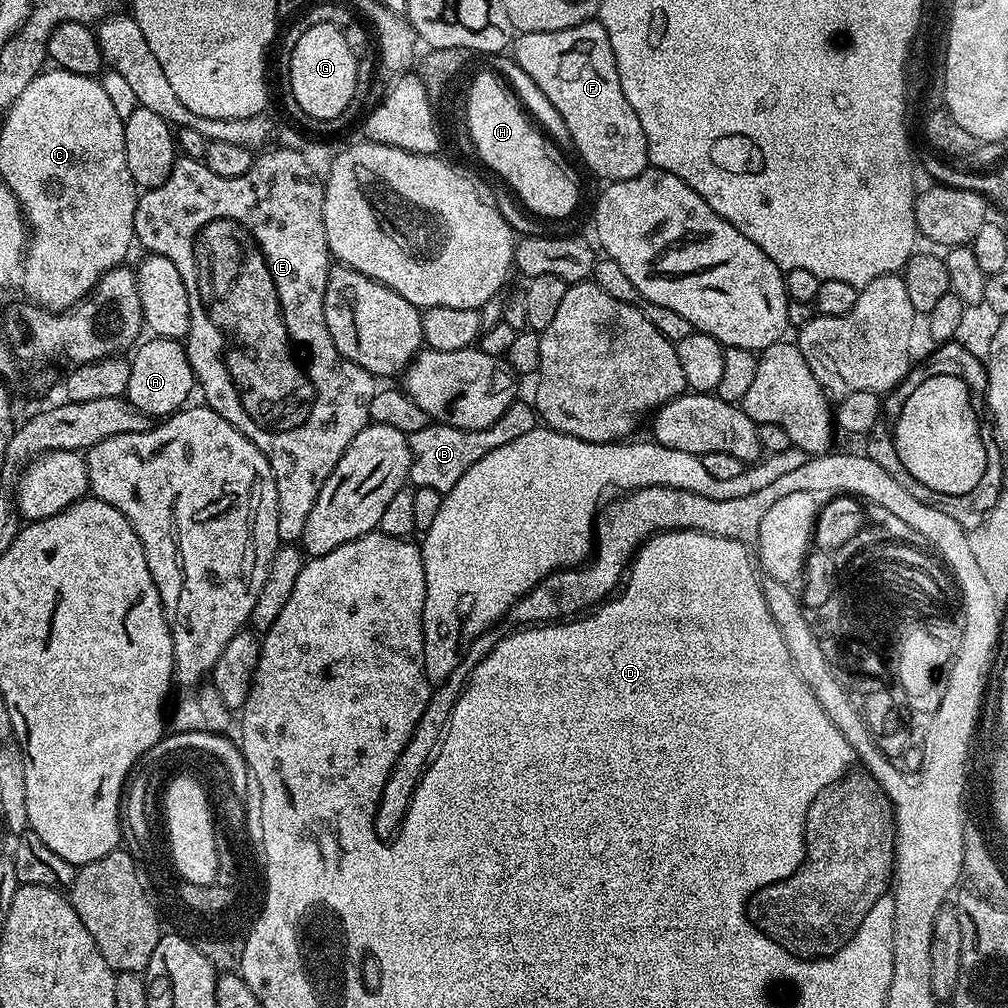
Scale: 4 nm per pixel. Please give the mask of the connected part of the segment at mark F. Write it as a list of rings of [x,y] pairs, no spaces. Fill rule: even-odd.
[[[595,19],[584,24],[570,26],[566,30],[553,32],[521,32],[510,45],[510,56],[534,80],[550,103],[562,114],[572,139],[571,147],[576,148],[584,164],[604,182],[625,180],[642,174],[649,167],[648,143],[642,134],[642,122],[634,114],[626,94],[622,94],[622,82],[618,82],[618,66],[614,62],[614,50],[610,50],[610,38],[606,30]]]

